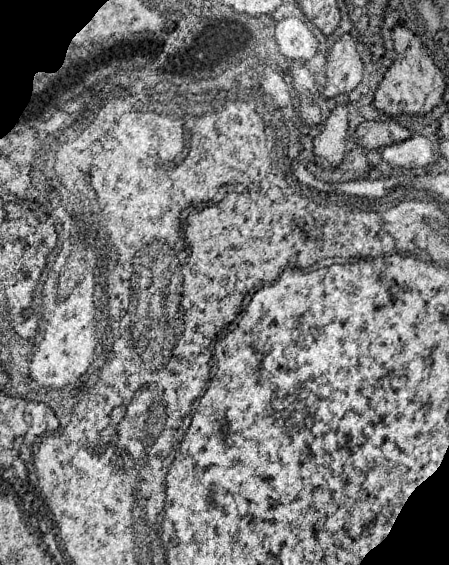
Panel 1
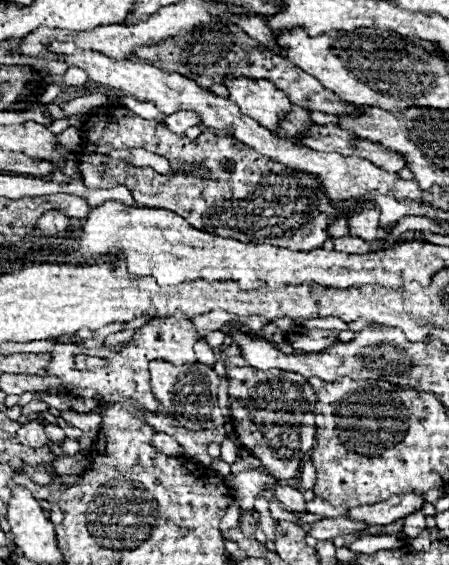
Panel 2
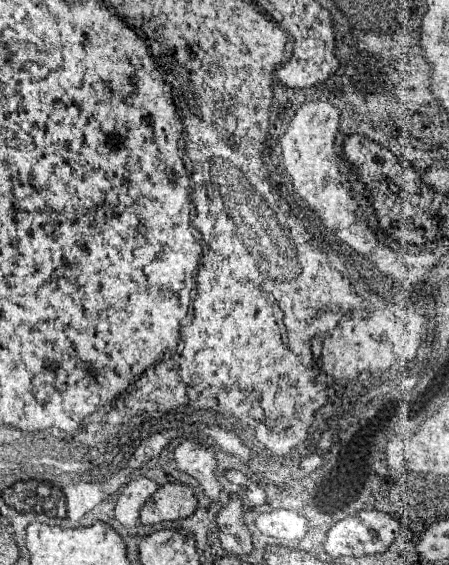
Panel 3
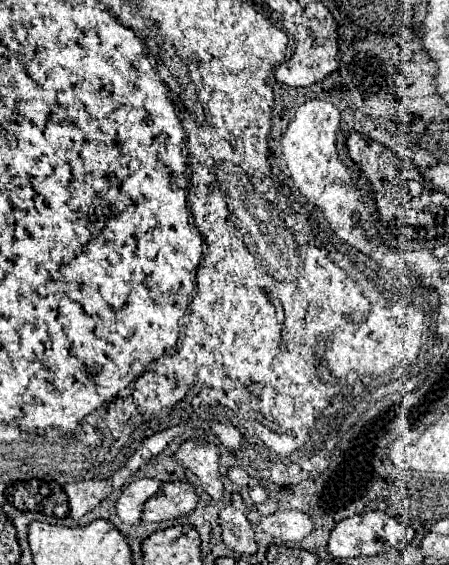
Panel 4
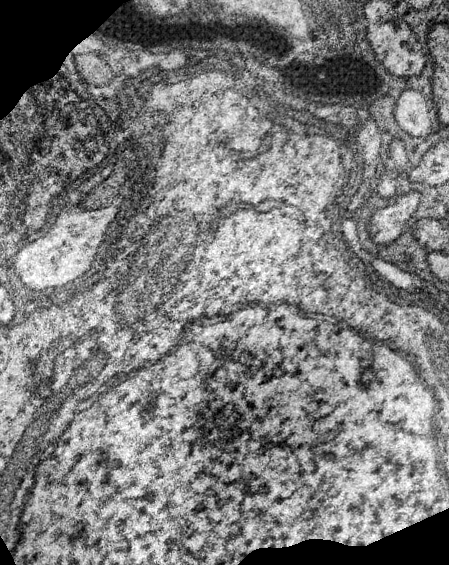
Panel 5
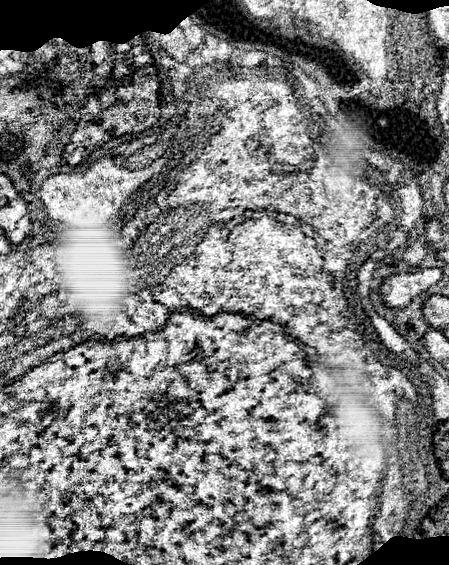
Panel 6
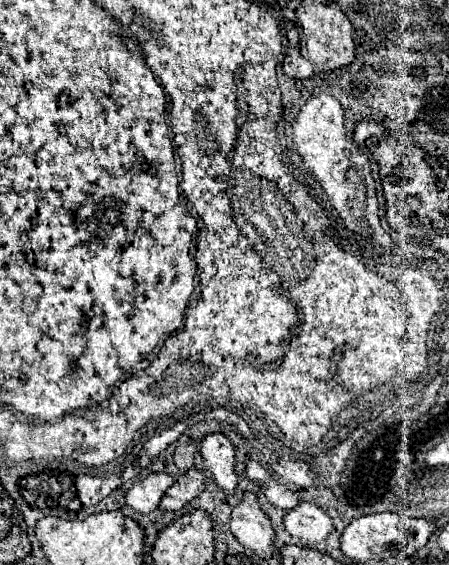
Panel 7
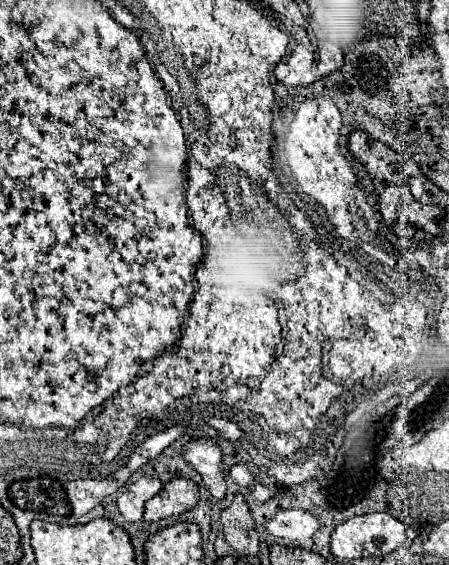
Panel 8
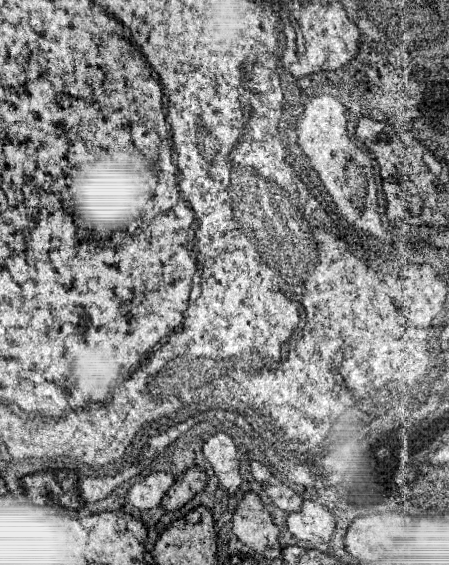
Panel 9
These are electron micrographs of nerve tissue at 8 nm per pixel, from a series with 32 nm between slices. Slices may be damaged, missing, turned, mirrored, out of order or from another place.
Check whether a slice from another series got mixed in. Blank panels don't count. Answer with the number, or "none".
2

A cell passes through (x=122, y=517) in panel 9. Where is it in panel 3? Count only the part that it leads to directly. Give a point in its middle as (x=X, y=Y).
(x=94, y=557)

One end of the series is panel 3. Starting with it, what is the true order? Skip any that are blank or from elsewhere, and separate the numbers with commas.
3, 4, 8, 6, 5, 1, 7, 9

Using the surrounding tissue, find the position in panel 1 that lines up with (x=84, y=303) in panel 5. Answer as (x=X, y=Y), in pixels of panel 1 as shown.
(x=115, y=372)

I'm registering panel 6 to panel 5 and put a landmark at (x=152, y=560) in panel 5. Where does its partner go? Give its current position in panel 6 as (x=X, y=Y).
(x=63, y=513)

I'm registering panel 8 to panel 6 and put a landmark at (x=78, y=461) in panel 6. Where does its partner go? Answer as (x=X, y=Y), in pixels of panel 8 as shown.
(x=55, y=122)

